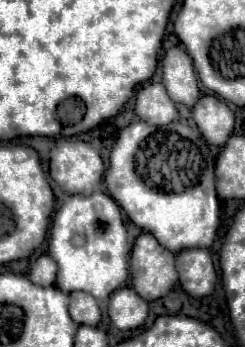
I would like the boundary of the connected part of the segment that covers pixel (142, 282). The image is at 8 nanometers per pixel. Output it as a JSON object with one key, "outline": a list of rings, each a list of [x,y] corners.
{"outline":[[[140,234],[130,256],[134,290],[144,296],[144,300],[158,300],[166,296],[178,283],[174,260],[176,256],[160,246],[152,234]]]}

